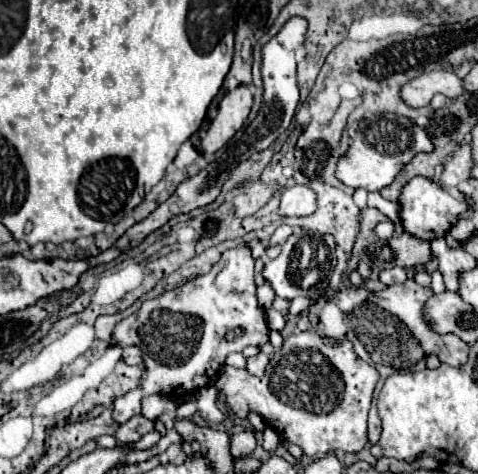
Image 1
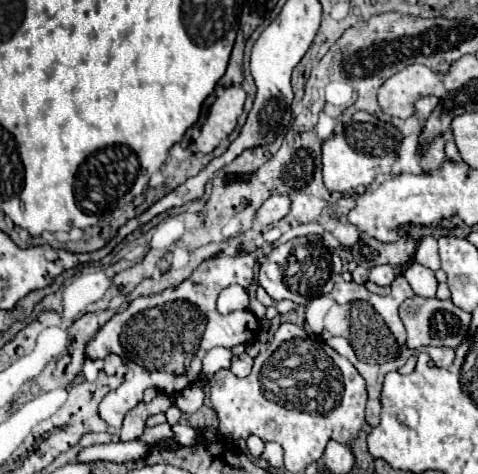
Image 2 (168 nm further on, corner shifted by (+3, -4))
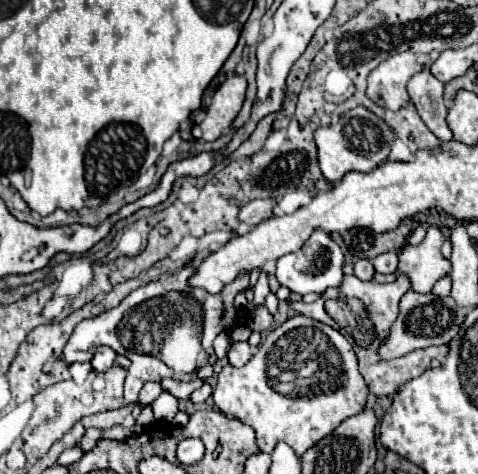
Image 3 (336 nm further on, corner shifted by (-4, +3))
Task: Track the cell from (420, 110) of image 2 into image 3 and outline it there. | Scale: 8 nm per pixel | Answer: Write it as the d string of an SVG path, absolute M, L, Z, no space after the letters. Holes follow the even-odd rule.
M423 70L409 80L407 92L409 92L411 102L415 104L419 116L427 124L427 128L439 140L449 142L453 138L453 132L445 120L447 108L443 104L443 84L429 70Z

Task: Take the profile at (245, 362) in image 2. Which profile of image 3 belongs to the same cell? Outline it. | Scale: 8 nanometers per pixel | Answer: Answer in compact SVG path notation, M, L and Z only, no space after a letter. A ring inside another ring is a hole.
M235 342L235 344L231 344L227 356L229 356L229 364L231 366L241 368L241 366L245 366L251 360L253 352L251 352L251 346L247 342Z

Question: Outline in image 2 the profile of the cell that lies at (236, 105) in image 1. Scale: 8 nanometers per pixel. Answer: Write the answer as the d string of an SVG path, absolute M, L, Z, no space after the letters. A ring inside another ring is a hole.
M240 85L226 87L222 95L210 107L206 123L200 129L200 137L194 141L200 153L210 153L222 139L226 139L236 127L236 119L242 113L246 93Z

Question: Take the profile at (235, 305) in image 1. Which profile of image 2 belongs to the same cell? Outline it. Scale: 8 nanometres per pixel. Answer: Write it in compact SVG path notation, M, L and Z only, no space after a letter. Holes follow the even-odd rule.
M254 255L242 257L214 257L206 259L186 281L182 281L174 289L164 289L162 293L138 297L124 311L116 313L110 321L106 321L98 333L86 343L86 357L106 357L110 353L122 357L128 367L126 381L116 389L116 393L108 393L100 403L100 417L112 427L120 429L124 415L142 401L142 393L146 387L156 387L160 393L172 395L172 391L182 391L188 387L194 377L202 369L204 355L214 347L234 347L240 343L252 341L256 329L260 329L260 321L252 311L234 311L228 315L218 313L216 299L222 289L228 285L250 285L254 273ZM188 353L194 361L184 375L174 377L166 373L166 369L156 367L156 363L164 355Z

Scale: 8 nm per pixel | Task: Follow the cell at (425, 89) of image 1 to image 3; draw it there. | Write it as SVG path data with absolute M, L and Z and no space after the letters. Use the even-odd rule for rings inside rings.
M403 52L387 58L369 74L367 96L389 110L399 110L411 102L407 96L407 80L425 66L413 52Z

